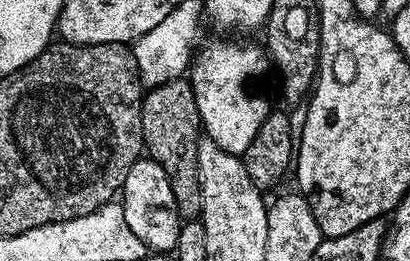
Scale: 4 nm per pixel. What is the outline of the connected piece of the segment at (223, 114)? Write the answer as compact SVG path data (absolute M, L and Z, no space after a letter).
M215 42L200 58L198 55L194 59L189 70L202 129L206 137L215 141L217 148L230 154L242 155L269 113L262 92L251 90L251 82L255 86L261 85L267 66L269 70L264 51L260 47L259 50L255 46L242 46L239 42Z

